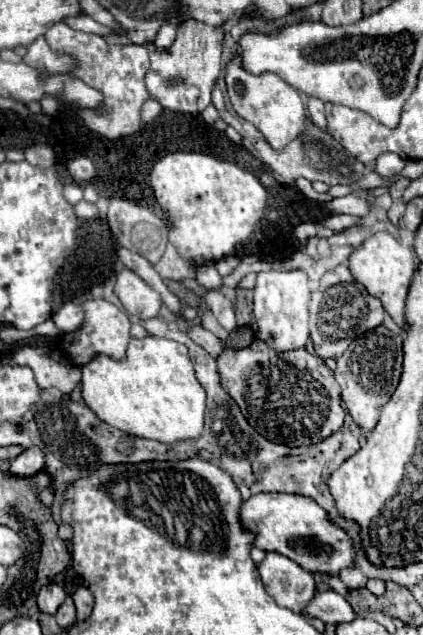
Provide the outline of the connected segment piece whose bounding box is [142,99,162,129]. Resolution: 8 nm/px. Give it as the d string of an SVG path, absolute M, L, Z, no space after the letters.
M148 99L148 101L144 103L144 107L142 107L142 129L144 129L146 123L150 123L160 111L162 111L160 103L154 101L154 99Z

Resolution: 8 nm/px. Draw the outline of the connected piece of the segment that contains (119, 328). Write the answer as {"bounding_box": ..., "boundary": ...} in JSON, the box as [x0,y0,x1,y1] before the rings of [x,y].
{"bounding_box":[56,299,130,367],"boundary":[[[94,299],[94,301],[86,301],[84,305],[86,317],[84,317],[84,325],[74,331],[74,333],[66,333],[64,337],[60,337],[60,341],[56,343],[56,347],[78,367],[82,367],[84,363],[88,363],[94,355],[108,355],[112,359],[124,359],[126,355],[126,345],[130,341],[130,319],[124,311],[120,311],[116,305],[104,301],[104,299]]]}

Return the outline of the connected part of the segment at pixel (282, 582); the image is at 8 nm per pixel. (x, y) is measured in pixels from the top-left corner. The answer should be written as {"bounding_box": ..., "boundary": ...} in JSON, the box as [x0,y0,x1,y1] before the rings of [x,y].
{"bounding_box":[258,553,316,613],"boundary":[[[266,553],[264,561],[258,565],[258,575],[268,595],[280,607],[288,607],[294,613],[302,613],[316,593],[312,573],[280,553]]]}

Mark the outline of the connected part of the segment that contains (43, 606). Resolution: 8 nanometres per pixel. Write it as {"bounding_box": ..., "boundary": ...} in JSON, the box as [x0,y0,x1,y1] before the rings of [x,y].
{"bounding_box":[38,583,66,615],"boundary":[[[50,583],[46,587],[40,589],[40,595],[38,595],[38,609],[42,613],[48,613],[48,615],[54,615],[56,609],[60,607],[60,603],[64,601],[66,593],[62,587],[58,587],[56,583]]]}

